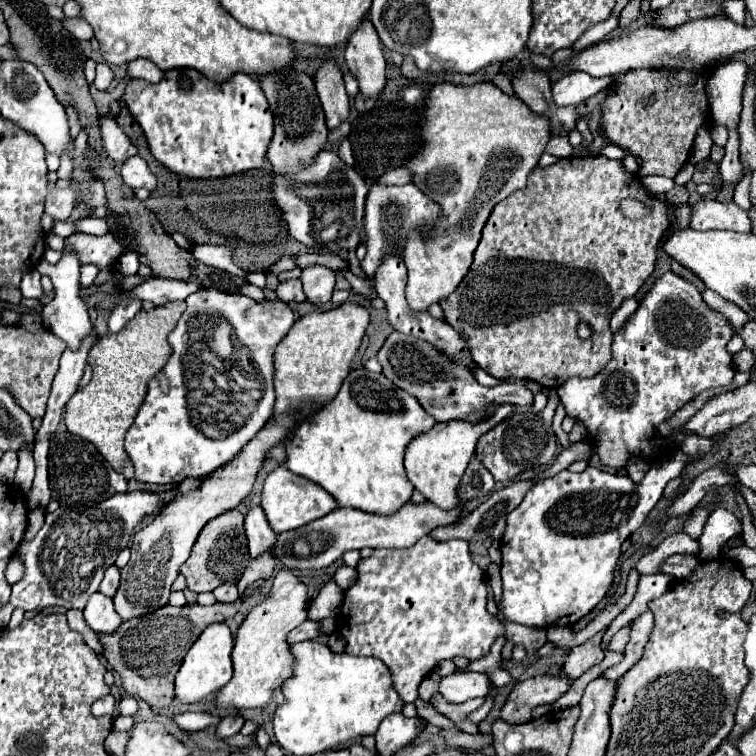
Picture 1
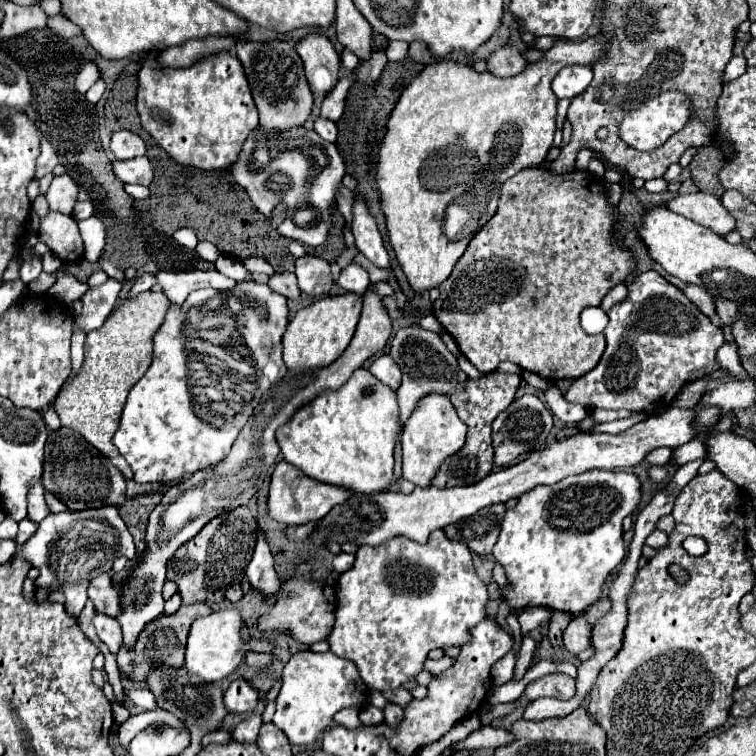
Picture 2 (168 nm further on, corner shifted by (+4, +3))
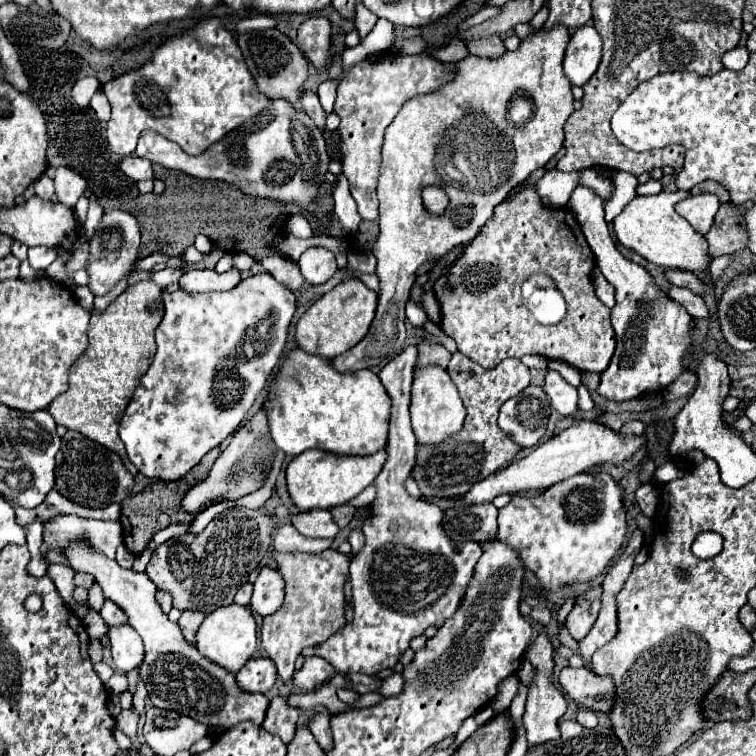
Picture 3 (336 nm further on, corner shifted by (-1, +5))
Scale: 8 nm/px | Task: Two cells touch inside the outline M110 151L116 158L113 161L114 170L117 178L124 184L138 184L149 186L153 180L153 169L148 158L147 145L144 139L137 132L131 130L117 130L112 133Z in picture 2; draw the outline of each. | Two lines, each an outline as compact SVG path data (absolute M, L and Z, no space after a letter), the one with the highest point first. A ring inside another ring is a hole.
M117 130L112 133L110 151L116 160L127 160L137 156L148 156L147 145L137 132Z
M137 156L127 160L114 160L117 178L124 184L149 186L153 180L153 169L148 156Z

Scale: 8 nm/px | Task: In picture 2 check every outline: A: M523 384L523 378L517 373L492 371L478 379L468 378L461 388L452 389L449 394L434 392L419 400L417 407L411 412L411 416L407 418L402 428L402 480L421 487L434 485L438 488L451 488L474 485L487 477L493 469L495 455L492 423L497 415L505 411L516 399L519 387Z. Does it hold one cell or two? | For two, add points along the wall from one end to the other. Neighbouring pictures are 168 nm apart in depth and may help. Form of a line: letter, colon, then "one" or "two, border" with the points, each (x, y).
A: two, border (448, 394), (467, 430), (464, 443), (457, 452), (442, 461), (430, 479), (431, 484)

